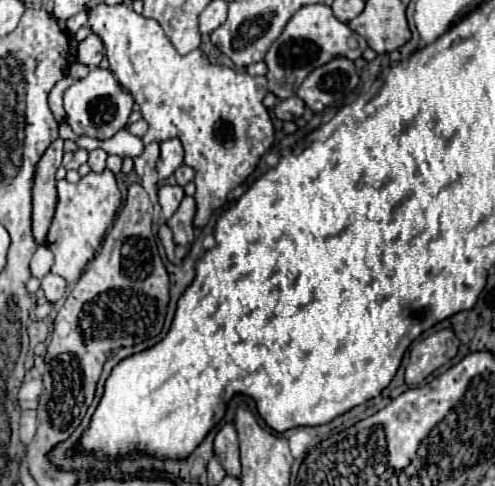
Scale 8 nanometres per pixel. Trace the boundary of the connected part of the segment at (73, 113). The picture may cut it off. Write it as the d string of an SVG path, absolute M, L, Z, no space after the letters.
M98 66L92 68L86 78L76 80L64 92L66 122L76 134L116 134L116 130L126 126L128 116L132 112L132 104L134 100L118 86L118 80L114 78L114 74Z

